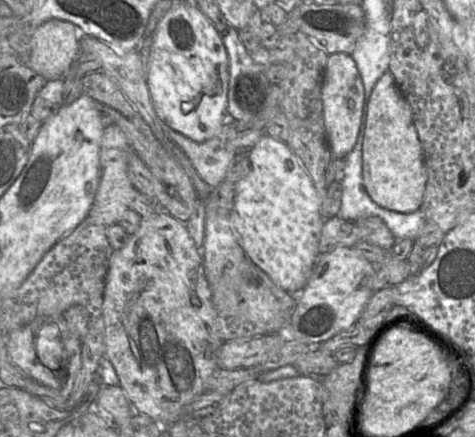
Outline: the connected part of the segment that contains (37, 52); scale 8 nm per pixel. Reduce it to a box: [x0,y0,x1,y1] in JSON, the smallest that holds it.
[29,19,81,81]

